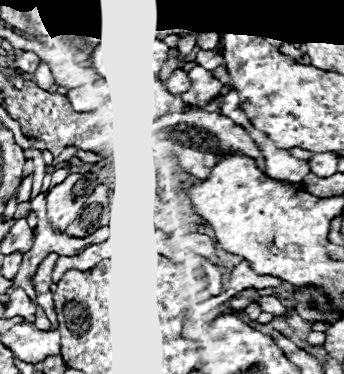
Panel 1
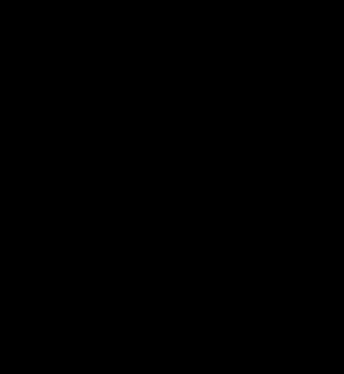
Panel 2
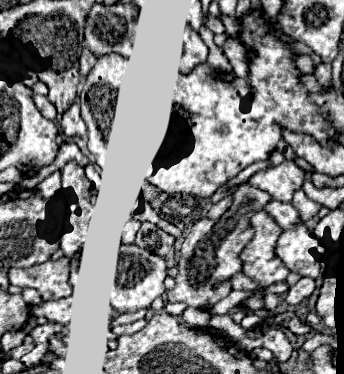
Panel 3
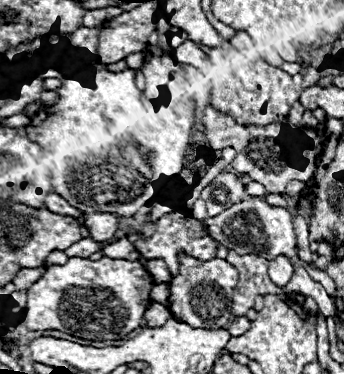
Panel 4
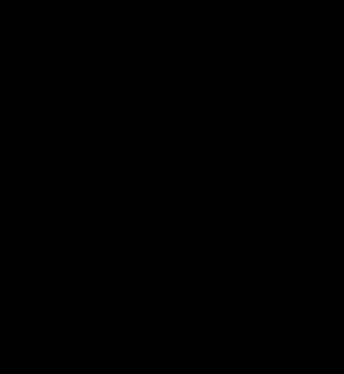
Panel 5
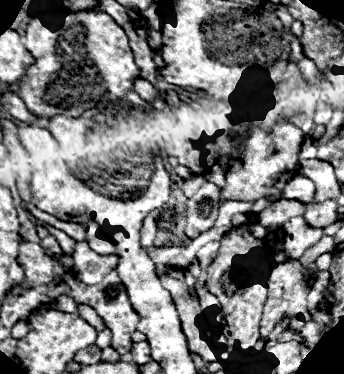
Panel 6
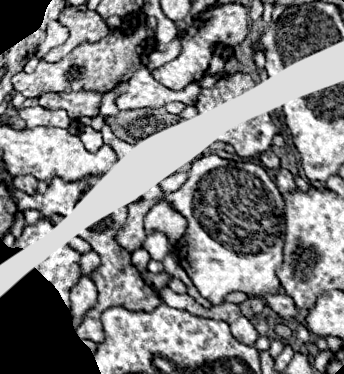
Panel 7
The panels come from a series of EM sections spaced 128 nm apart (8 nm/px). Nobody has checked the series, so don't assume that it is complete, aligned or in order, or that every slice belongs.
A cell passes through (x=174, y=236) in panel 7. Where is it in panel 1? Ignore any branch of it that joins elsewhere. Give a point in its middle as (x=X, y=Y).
(x=203, y=86)

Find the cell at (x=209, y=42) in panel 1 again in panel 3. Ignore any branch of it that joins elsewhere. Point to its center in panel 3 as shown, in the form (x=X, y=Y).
(x=336, y=162)

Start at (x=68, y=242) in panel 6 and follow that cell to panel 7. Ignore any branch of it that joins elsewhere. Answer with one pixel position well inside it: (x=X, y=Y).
(x=157, y=246)

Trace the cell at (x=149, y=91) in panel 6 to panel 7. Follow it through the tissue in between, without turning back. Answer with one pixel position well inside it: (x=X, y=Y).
(x=284, y=181)

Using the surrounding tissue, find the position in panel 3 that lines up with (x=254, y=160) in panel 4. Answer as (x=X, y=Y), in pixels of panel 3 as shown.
(x=183, y=271)

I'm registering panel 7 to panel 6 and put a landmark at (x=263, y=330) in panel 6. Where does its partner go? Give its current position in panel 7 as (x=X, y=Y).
(x=36, y=66)

